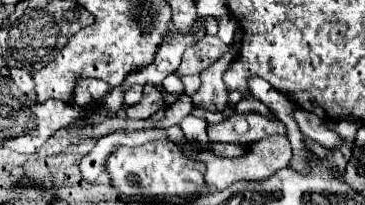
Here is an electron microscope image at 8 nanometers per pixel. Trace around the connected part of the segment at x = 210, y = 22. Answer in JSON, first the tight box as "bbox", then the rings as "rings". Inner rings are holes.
{"bbox":[194,17,218,35],"rings":[[[196,17],[194,29],[200,27],[200,25],[204,27],[206,35],[216,35],[216,31],[218,31],[218,17]]]}

